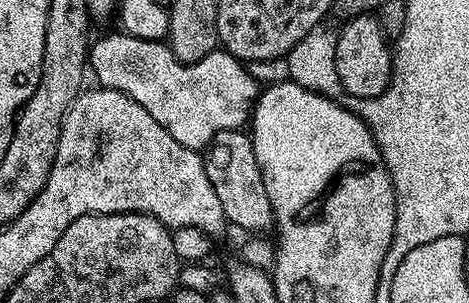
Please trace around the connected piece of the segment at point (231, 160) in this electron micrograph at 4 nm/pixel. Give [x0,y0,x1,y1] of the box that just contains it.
[204,131,275,234]

